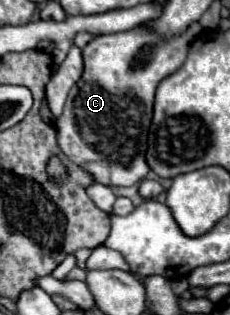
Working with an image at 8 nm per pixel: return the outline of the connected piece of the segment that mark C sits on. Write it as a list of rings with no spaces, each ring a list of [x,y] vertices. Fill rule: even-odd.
[[[193,23],[189,31],[185,31],[183,35],[173,39],[163,39],[161,35],[153,33],[151,27],[137,27],[125,33],[93,37],[85,45],[83,49],[85,73],[79,79],[79,83],[71,89],[65,109],[61,117],[55,121],[55,131],[57,131],[59,149],[83,171],[87,171],[93,181],[107,187],[131,187],[149,173],[145,153],[147,153],[149,125],[153,117],[155,89],[167,75],[175,73],[183,65],[187,49],[199,31],[201,25]]]

